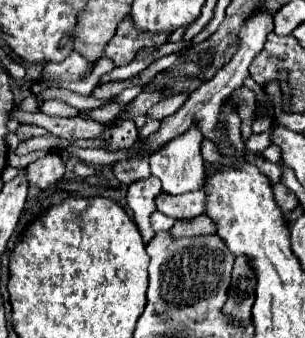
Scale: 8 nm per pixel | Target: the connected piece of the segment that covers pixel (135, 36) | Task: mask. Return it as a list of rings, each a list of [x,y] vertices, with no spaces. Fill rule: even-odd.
[[[125,16],[125,20],[121,20],[121,24],[117,26],[113,40],[109,40],[105,56],[115,66],[127,66],[129,62],[135,60],[139,50],[161,46],[169,40],[169,36],[171,36],[169,32],[163,32],[161,36],[145,36],[145,32],[137,32],[137,28],[133,28],[133,20]]]

